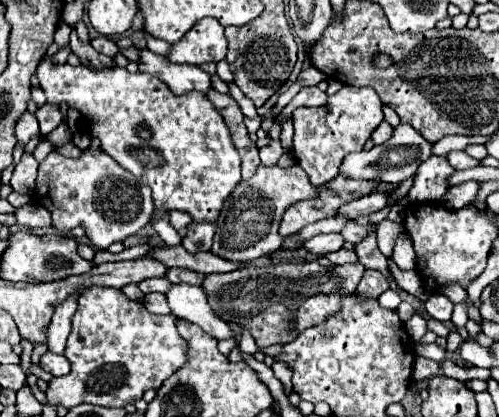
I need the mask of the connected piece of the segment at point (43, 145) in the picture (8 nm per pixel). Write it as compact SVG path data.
M45 136L45 138L41 138L41 142L37 144L37 148L35 148L35 152L33 152L33 156L39 160L39 162L43 162L45 160L45 156L49 154L49 152L53 152L55 150L55 146L49 142L49 138Z

